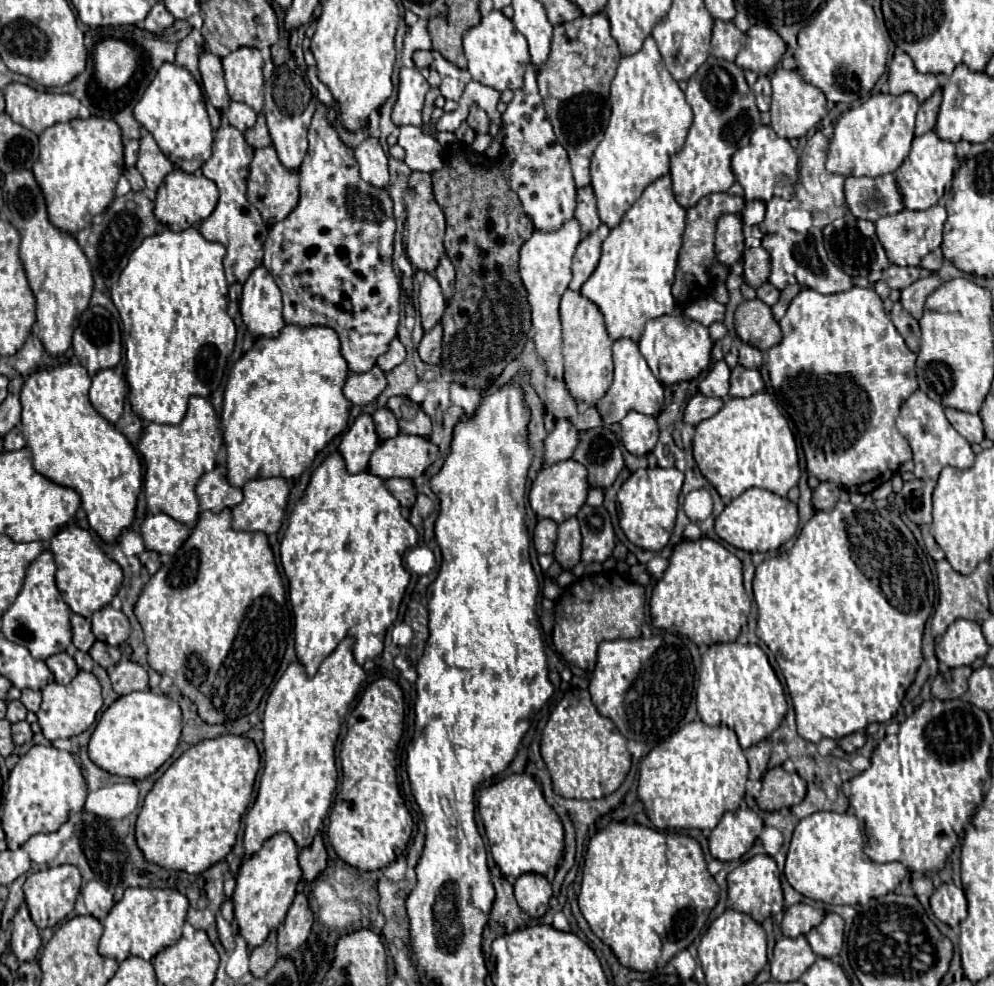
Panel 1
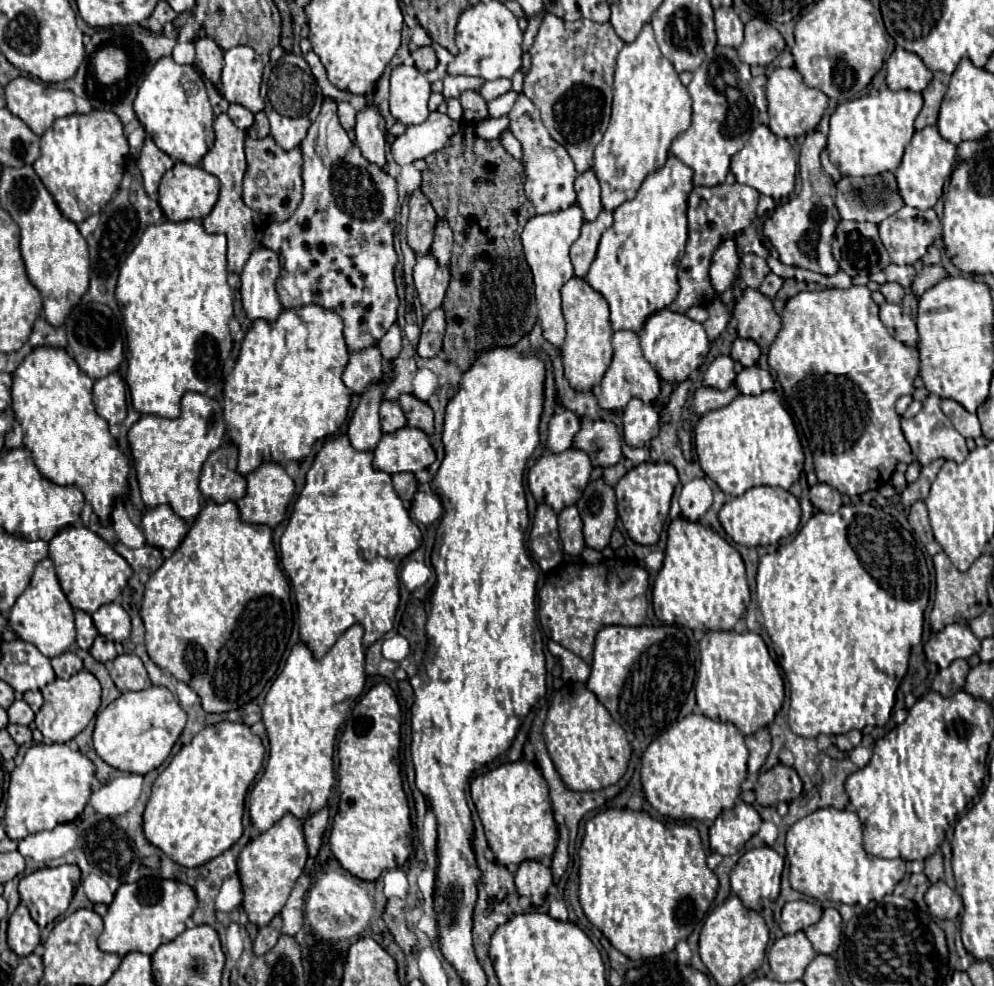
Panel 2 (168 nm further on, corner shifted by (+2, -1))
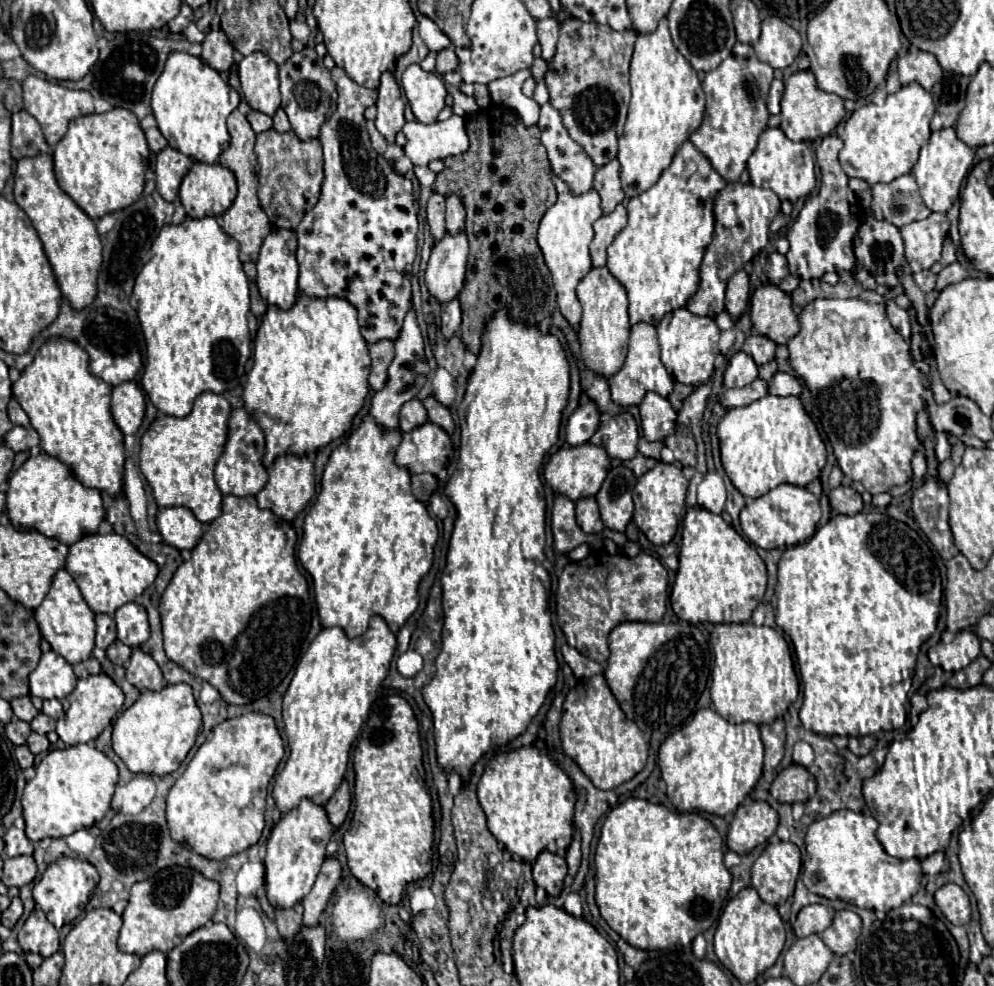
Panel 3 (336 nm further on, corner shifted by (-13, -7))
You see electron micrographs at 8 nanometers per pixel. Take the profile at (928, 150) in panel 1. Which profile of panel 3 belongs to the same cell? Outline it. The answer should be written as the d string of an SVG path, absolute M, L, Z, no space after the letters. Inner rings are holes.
M945 128L931 134L927 146L920 150L917 164L913 166L913 176L917 180L921 198L931 212L947 212L953 206L953 202L957 202L961 182L965 180L974 156L973 148L963 144L953 128Z

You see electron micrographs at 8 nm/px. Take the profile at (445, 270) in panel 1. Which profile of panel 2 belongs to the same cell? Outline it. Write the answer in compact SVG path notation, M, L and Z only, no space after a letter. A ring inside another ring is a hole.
M444 218L438 220L436 224L436 232L434 232L434 242L432 242L432 248L430 252L436 256L436 260L442 264L442 266L448 266L450 264L450 254L452 254L452 230L448 226L448 222Z

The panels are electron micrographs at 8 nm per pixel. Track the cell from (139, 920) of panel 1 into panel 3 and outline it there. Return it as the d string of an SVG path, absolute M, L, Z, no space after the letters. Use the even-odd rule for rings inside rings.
M173 866L157 872L155 876L133 884L129 904L123 912L123 926L119 934L119 950L135 956L159 950L167 954L171 948L181 944L193 930L205 926L217 908L219 884L203 878L199 872Z

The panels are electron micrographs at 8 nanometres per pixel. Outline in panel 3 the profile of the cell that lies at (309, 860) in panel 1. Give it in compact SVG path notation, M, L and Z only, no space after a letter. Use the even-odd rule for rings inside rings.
M343 782L343 784L339 786L339 790L335 792L335 796L325 804L325 812L327 812L327 816L329 816L329 822L331 822L335 828L339 828L339 826L345 822L349 808L351 808L351 794L349 794L347 782Z

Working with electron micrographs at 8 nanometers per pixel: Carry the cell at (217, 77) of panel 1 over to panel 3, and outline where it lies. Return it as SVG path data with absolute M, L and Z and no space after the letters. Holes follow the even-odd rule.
M209 30L201 46L203 46L201 58L211 68L215 68L217 72L229 72L233 68L233 64L235 64L233 52L235 50L233 50L233 46L227 40L227 36L225 36L223 30Z

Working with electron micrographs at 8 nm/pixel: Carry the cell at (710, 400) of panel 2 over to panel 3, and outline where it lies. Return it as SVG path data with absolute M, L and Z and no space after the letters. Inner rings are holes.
M755 380L743 388L731 388L731 390L725 390L719 398L721 406L725 410L731 410L731 408L741 408L741 406L747 406L759 398L767 396L767 382L765 380Z

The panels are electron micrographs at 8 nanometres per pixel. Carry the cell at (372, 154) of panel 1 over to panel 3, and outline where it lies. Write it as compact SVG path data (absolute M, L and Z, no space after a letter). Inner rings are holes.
M385 72L381 76L381 86L379 86L379 98L377 98L377 118L375 118L375 126L381 132L381 136L385 136L385 140L389 144L395 142L397 132L403 128L405 118L403 118L403 110L405 110L405 102L401 98L399 86L393 78L391 72Z

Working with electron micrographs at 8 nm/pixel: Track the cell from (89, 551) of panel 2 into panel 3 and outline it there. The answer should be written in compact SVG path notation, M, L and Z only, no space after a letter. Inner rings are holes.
M87 534L79 542L69 546L65 570L77 582L85 602L95 614L113 616L115 610L127 602L133 602L145 588L157 578L157 564L145 558L125 536L111 534Z

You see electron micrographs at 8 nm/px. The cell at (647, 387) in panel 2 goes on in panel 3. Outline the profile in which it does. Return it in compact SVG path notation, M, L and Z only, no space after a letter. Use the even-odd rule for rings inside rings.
M635 324L631 328L631 338L629 338L629 352L625 358L623 368L609 378L611 386L611 398L615 404L629 408L629 406L639 406L643 396L647 392L659 392L659 396L669 396L673 390L673 378L667 374L665 366L659 360L659 344L657 344L657 332L655 326L651 324Z

